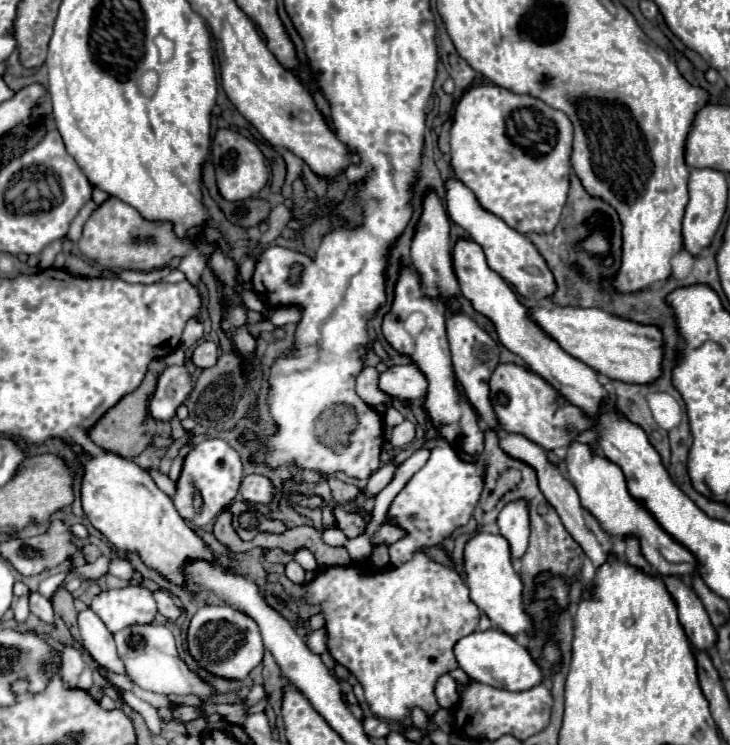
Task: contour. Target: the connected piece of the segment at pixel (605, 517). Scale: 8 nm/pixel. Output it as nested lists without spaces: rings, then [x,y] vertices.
[[[578,440],[570,444],[566,462],[568,462],[568,480],[578,490],[582,506],[600,522],[600,526],[608,534],[618,536],[618,538],[638,536],[640,544],[642,544],[642,554],[654,566],[654,570],[660,574],[678,574],[678,576],[696,574],[694,556],[684,546],[674,542],[658,526],[658,522],[652,518],[652,514],[638,500],[634,500],[630,496],[630,492],[626,488],[624,474],[616,464],[612,464],[610,460],[606,460],[602,456],[592,454],[592,450],[586,444],[580,444]]]

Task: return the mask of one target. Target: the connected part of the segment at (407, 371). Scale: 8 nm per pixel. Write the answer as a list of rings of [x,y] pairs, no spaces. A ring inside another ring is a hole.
[[[392,366],[386,372],[380,374],[378,378],[378,388],[382,392],[386,392],[392,398],[400,398],[400,400],[416,400],[420,396],[424,396],[426,392],[426,378],[424,374],[410,366]]]

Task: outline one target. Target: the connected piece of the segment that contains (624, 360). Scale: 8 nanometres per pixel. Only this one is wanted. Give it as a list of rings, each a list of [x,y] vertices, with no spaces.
[[[532,308],[530,316],[568,354],[588,364],[596,372],[608,376],[610,380],[626,384],[654,384],[662,376],[666,344],[662,338],[662,330],[654,324],[632,322],[602,308]]]

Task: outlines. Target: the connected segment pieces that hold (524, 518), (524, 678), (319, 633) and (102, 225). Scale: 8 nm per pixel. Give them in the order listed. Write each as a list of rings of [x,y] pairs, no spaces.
[[[524,500],[510,502],[498,516],[498,528],[500,528],[500,534],[510,542],[512,560],[522,558],[528,548],[528,536],[530,536],[526,502]]]
[[[490,628],[486,632],[472,632],[454,644],[454,654],[456,654],[458,666],[470,678],[474,678],[482,684],[494,686],[494,688],[520,692],[520,690],[528,690],[532,686],[536,686],[542,680],[542,670],[532,660],[530,652],[502,630]]]
[[[320,628],[320,630],[316,630],[316,632],[310,634],[310,638],[308,638],[308,648],[310,648],[312,652],[316,652],[316,654],[324,654],[324,652],[328,650],[326,642],[328,642],[326,630]]]
[[[108,198],[100,204],[88,218],[78,240],[80,252],[96,260],[104,270],[156,270],[168,266],[174,256],[184,256],[190,248],[190,240],[180,240],[172,232],[168,222],[148,222],[140,216],[138,210],[128,206],[118,198]]]

